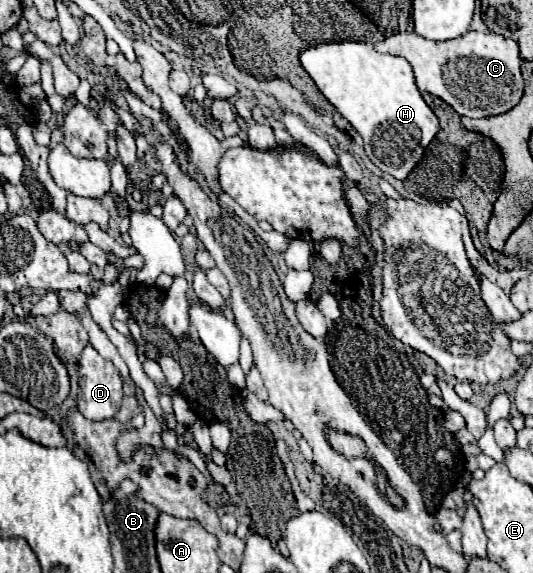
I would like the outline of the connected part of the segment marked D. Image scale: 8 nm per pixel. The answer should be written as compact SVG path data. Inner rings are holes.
M88 345L84 351L82 351L82 357L80 357L80 379L78 379L78 385L80 385L80 393L78 393L78 409L80 413L88 419L88 421L104 421L104 419L112 419L120 407L122 407L122 377L118 373L118 369L112 365L112 361L104 359L98 355L98 351Z

